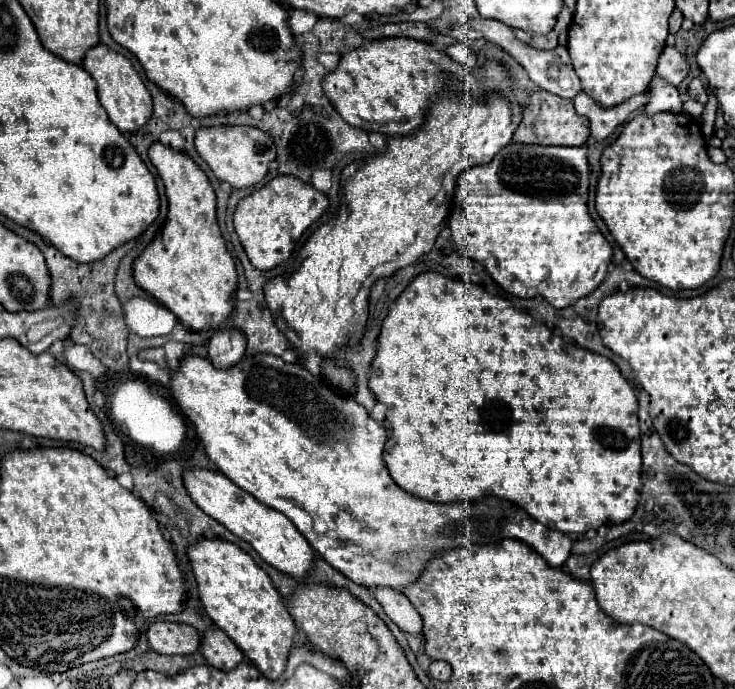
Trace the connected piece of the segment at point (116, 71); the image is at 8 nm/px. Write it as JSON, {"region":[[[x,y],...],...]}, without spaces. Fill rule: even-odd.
{"region":[[[96,45],[94,49],[90,49],[86,53],[86,57],[82,61],[82,67],[96,79],[100,103],[106,109],[110,121],[122,133],[136,133],[138,129],[142,129],[150,121],[152,111],[154,111],[152,97],[150,97],[148,89],[144,87],[142,79],[138,77],[136,69],[132,67],[132,63],[124,55],[108,49],[106,45]]]}

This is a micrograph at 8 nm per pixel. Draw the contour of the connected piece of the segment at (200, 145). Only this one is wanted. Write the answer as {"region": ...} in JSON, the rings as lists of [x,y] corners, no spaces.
{"region":[[[210,127],[196,133],[196,149],[200,157],[210,165],[214,175],[230,183],[234,189],[244,189],[258,185],[266,173],[268,165],[276,159],[276,147],[264,131],[256,127]]]}

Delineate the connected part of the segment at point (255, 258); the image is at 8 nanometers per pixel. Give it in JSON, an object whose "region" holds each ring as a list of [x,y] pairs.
{"region":[[[278,175],[238,203],[234,213],[234,229],[250,257],[250,263],[260,271],[268,271],[290,259],[296,241],[328,209],[330,201],[322,191],[300,181],[298,177]]]}

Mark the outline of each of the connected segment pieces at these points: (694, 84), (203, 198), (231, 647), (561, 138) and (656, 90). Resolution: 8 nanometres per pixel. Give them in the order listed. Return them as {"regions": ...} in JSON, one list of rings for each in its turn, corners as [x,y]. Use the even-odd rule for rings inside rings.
{"regions":[[[[698,77],[690,81],[690,85],[688,85],[688,95],[690,95],[692,99],[700,101],[700,103],[706,103],[706,101],[708,101],[708,91],[706,91],[704,83],[702,83]]],[[[154,143],[148,151],[168,197],[168,221],[162,233],[134,261],[136,285],[168,307],[184,327],[218,329],[234,311],[238,273],[216,221],[216,193],[206,173],[182,151]]],[[[212,625],[202,637],[202,655],[206,657],[210,667],[216,669],[234,669],[244,661],[244,653],[234,645],[234,641],[216,625]],[[224,665],[224,667],[222,667]]],[[[536,91],[528,95],[528,101],[522,111],[520,127],[514,131],[514,141],[518,143],[538,143],[538,145],[568,145],[580,147],[590,137],[590,121],[574,113],[570,99],[554,97],[548,91]]],[[[654,75],[650,81],[650,99],[644,107],[644,115],[654,115],[658,111],[670,111],[670,113],[682,113],[682,99],[674,85],[664,81],[662,77]]]]}

